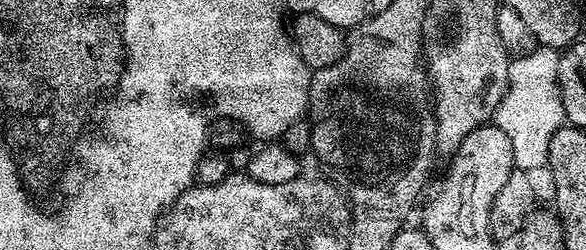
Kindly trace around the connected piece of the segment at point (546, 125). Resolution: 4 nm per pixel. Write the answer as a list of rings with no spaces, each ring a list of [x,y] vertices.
[[[536,47],[511,61],[507,90],[497,107],[493,121],[513,143],[516,169],[542,169],[547,164],[549,139],[563,128],[565,118],[559,90],[560,50]]]

